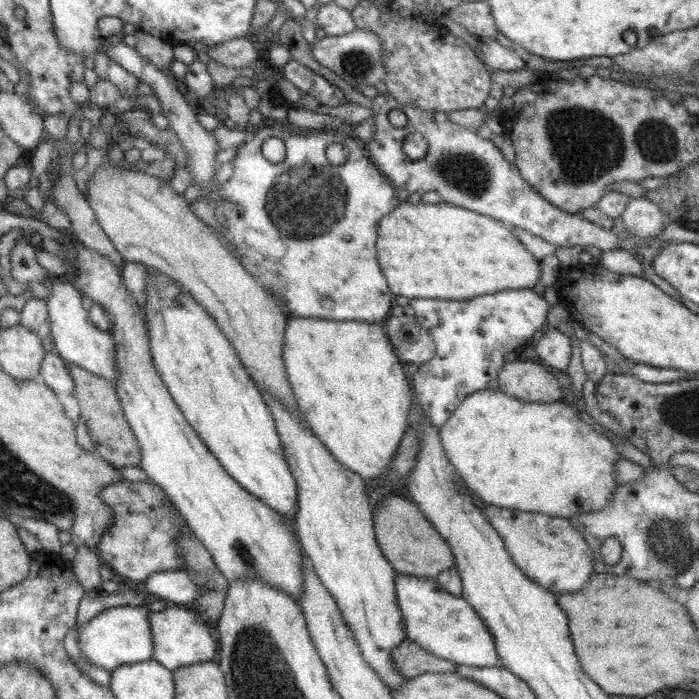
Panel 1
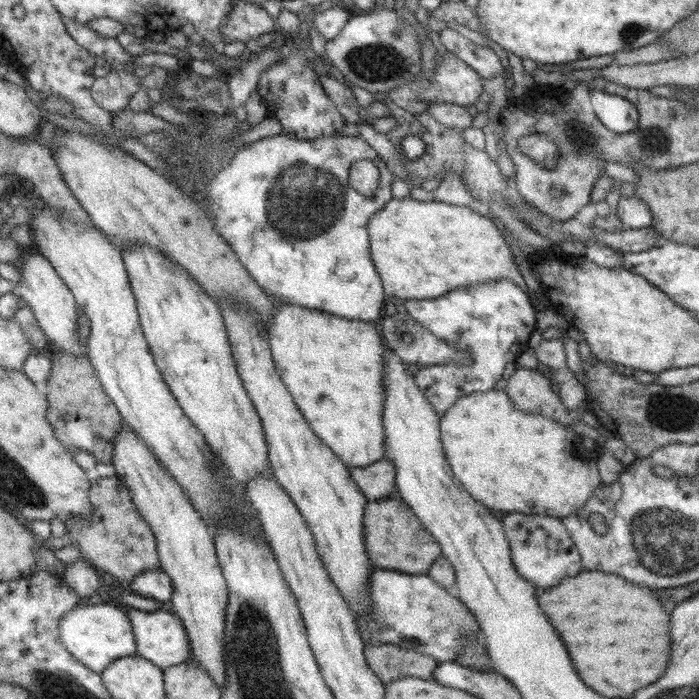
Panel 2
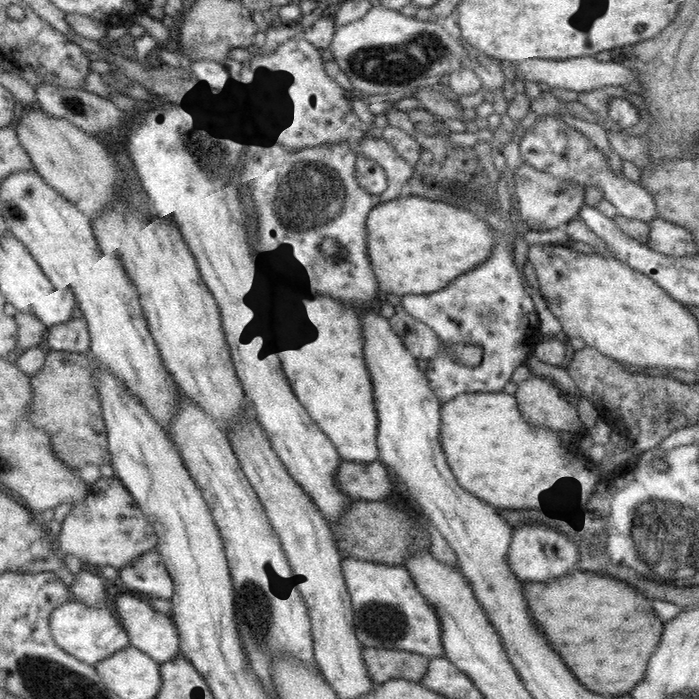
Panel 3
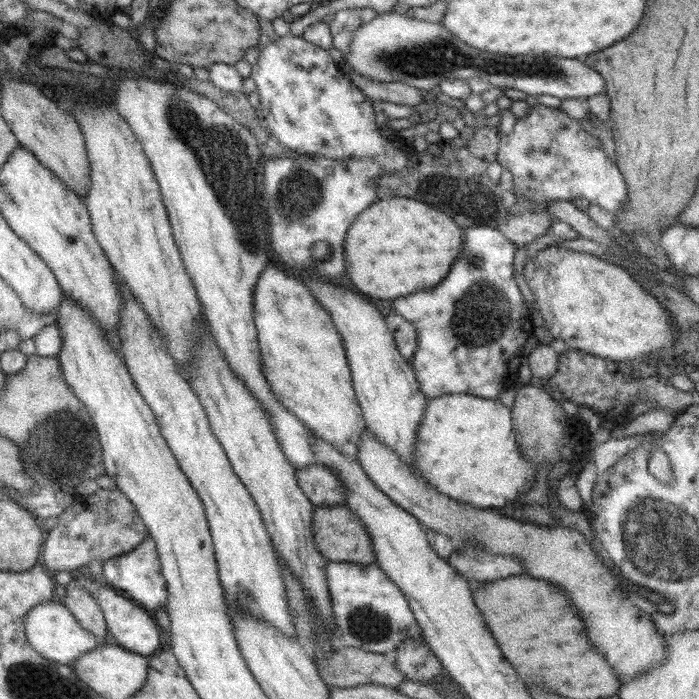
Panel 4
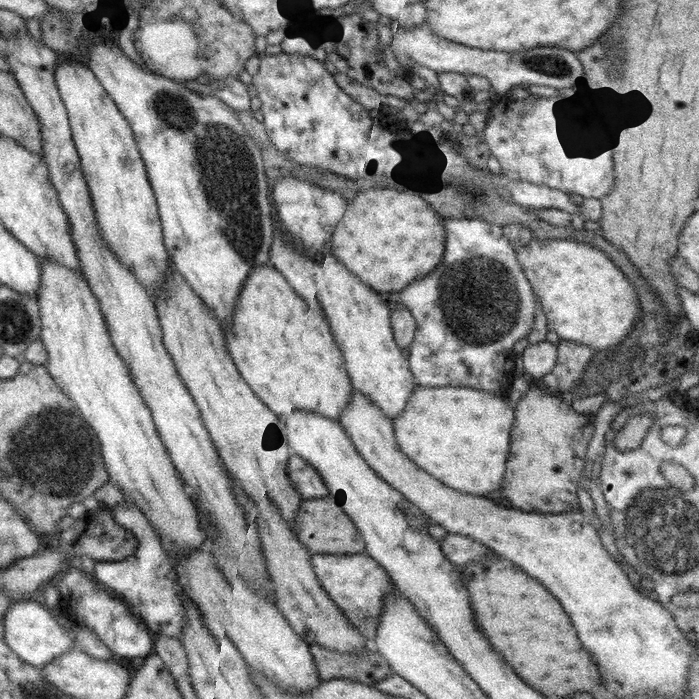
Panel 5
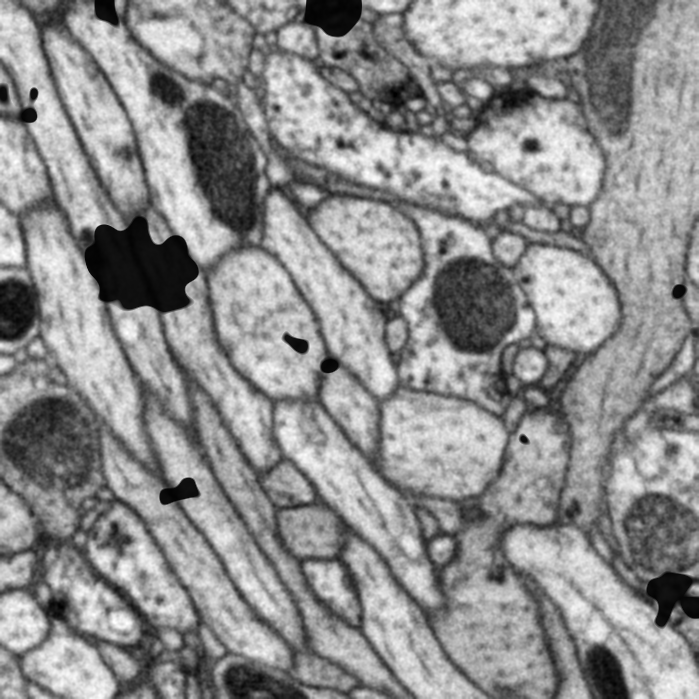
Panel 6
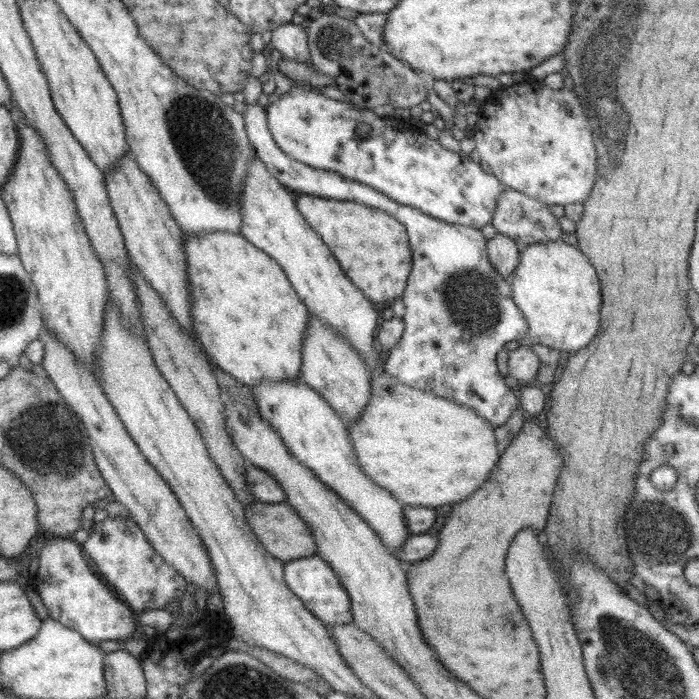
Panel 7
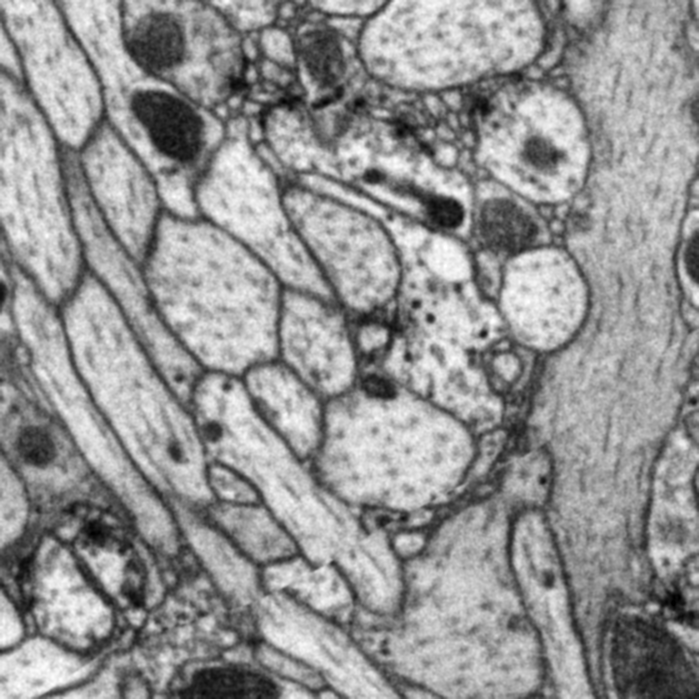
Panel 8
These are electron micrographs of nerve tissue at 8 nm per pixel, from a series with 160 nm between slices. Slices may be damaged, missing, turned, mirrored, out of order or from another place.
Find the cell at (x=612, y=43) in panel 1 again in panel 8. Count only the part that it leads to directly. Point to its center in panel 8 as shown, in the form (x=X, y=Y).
(x=436, y=32)

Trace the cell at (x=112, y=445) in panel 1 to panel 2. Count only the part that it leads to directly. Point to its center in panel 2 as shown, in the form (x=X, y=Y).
(x=80, y=414)

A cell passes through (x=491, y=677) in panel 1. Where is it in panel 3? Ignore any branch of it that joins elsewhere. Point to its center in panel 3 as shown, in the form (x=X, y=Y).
(x=443, y=679)

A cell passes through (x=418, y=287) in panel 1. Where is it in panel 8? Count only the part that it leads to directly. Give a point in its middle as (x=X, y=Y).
(x=359, y=261)

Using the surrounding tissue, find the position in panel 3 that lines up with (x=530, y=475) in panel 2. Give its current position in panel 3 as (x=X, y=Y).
(x=536, y=472)

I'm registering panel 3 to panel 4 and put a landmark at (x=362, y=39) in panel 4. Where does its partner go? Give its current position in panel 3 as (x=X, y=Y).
(x=356, y=42)

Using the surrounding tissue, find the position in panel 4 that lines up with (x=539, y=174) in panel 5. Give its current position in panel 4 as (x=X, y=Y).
(x=537, y=181)

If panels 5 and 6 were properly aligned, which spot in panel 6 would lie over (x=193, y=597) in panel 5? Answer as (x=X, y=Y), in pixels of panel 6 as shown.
(x=195, y=590)

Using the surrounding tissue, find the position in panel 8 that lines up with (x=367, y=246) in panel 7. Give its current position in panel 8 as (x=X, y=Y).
(x=359, y=250)

